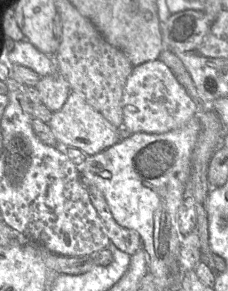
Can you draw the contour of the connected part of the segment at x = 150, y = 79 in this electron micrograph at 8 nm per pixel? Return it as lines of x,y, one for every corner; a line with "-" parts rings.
160,60
133,67
122,97
123,126
126,134
163,134
181,128
198,113
198,105
177,81
172,71

